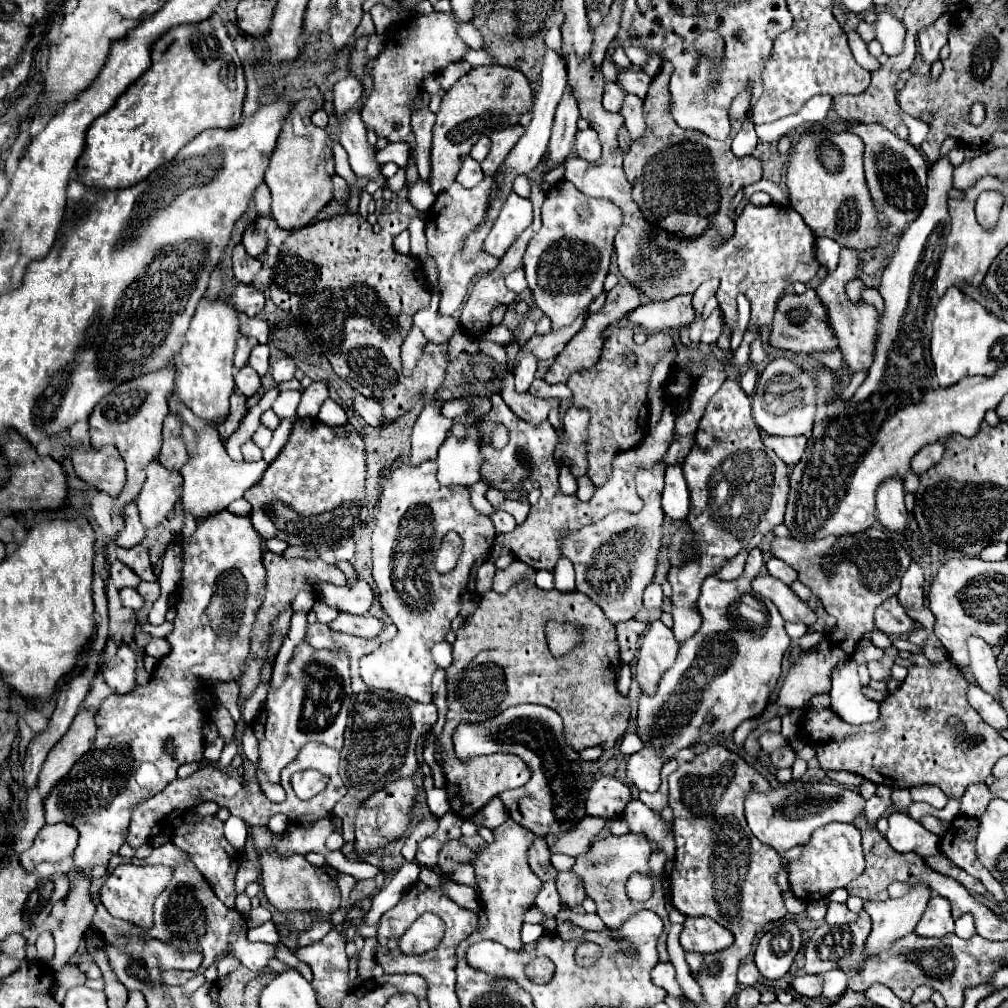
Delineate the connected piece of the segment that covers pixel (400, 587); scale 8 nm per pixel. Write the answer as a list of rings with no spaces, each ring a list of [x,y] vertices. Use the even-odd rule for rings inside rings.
[[[435,461],[419,467],[401,465],[389,473],[383,485],[371,535],[373,579],[381,607],[397,627],[397,637],[361,659],[361,679],[367,687],[407,695],[421,703],[431,701],[431,677],[437,669],[431,659],[431,647],[445,639],[461,601],[475,599],[477,569],[487,561],[495,543],[493,523],[473,509],[467,487],[443,487],[435,473]],[[449,531],[461,535],[463,553],[449,575],[439,575],[431,559]]]

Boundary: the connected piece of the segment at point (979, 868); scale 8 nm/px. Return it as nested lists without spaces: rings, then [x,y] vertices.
[[[955,817],[953,825],[940,840],[940,851],[947,855],[955,865],[963,867],[967,873],[977,877],[987,891],[999,901],[1005,903],[1005,893],[1001,889],[1001,883],[997,883],[995,877],[979,863],[976,853],[976,837],[979,823],[971,817]]]

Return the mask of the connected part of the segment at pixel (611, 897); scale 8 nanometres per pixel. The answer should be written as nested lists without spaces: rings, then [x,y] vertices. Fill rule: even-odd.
[[[627,833],[627,835],[621,835],[621,837],[609,835],[609,837],[593,841],[589,853],[577,857],[577,863],[573,865],[573,871],[585,881],[587,897],[591,897],[597,903],[597,915],[603,919],[603,923],[609,929],[617,929],[625,919],[629,919],[633,913],[637,913],[641,909],[655,911],[665,923],[663,939],[661,939],[661,947],[659,947],[659,961],[669,961],[667,947],[665,947],[665,937],[667,937],[667,931],[671,927],[671,921],[669,921],[667,911],[665,911],[665,891],[663,891],[661,881],[657,877],[653,877],[653,895],[645,903],[635,903],[627,897],[627,879],[629,879],[631,873],[643,873],[643,875],[651,877],[651,871],[647,867],[649,855],[651,855],[651,843],[643,835],[633,835],[633,833]]]

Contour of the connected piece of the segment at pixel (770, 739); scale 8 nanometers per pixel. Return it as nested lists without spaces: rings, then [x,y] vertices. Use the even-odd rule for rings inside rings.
[[[763,733],[759,737],[759,745],[765,753],[773,753],[775,749],[779,749],[785,743],[785,737],[781,733]]]

